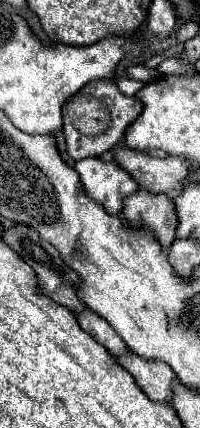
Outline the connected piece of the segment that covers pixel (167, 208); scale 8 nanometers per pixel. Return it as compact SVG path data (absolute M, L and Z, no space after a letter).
M136 190L134 194L124 198L122 214L132 226L152 228L164 248L168 248L176 238L178 216L172 198L168 198L166 194Z

